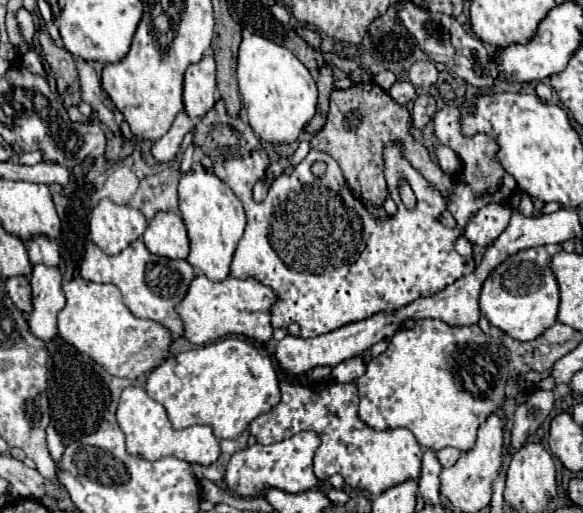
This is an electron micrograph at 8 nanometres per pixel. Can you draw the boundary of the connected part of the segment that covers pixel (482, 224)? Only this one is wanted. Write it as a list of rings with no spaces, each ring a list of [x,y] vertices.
[[[489,203],[469,221],[465,237],[477,245],[491,245],[507,227],[511,219],[511,207],[503,203]]]

